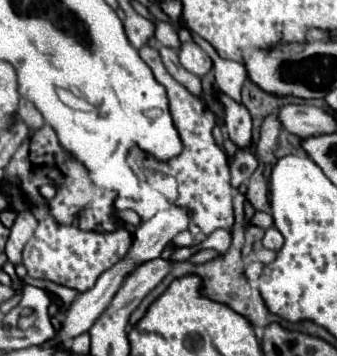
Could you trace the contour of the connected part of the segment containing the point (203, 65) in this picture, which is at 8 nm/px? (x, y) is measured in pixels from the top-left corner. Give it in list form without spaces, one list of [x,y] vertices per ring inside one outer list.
[[[186,41],[186,43],[180,45],[178,57],[180,57],[182,67],[184,67],[186,71],[198,75],[198,77],[206,75],[206,73],[210,71],[210,67],[212,67],[212,59],[208,57],[208,53],[202,51],[202,49],[200,49],[196,43],[192,43],[192,41]]]

